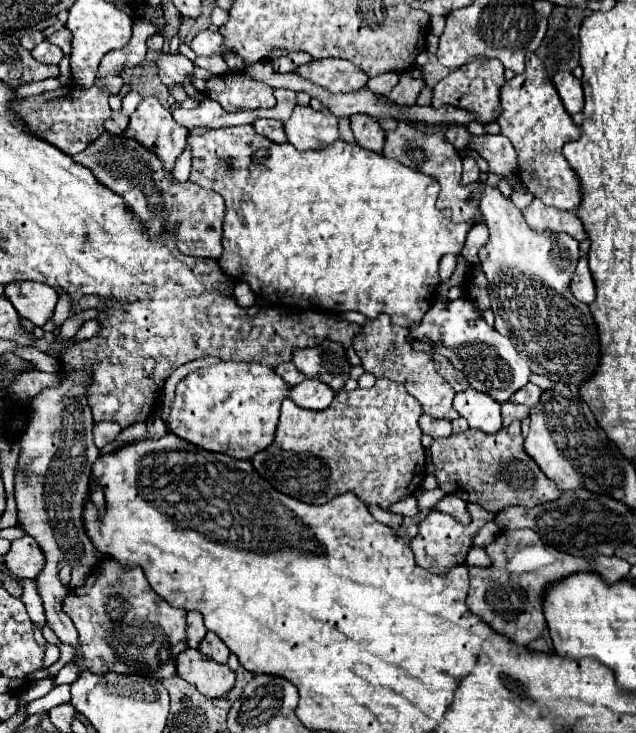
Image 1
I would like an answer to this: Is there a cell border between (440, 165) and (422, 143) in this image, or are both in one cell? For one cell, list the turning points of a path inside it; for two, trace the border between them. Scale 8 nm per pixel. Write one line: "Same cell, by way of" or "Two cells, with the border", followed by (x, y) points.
Same cell, by way of (432, 154)

